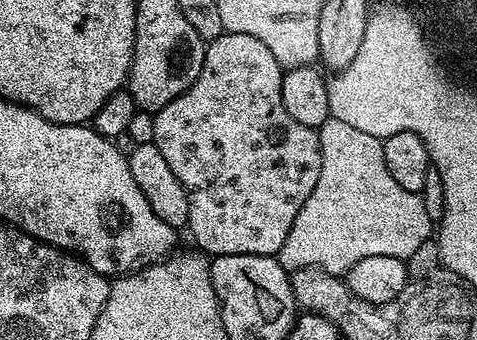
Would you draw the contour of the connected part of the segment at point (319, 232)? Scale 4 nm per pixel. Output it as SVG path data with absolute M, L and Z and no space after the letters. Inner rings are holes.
M332 118L323 121L316 134L321 151L319 182L315 182L315 190L311 190L307 202L303 202L303 210L295 214L291 234L287 234L287 242L283 242L281 251L276 255L287 273L292 274L300 268L322 268L325 272L345 274L355 266L355 262L363 262L363 258L407 258L429 241L435 232L435 221L427 214L427 206L423 206L418 193L403 190L403 186L391 178L387 158L383 158L382 137L372 136L348 122Z

